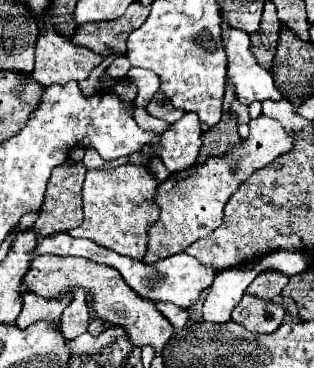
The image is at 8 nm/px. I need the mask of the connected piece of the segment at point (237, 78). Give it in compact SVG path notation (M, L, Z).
M229 28L223 36L223 48L227 54L227 78L233 84L235 96L241 104L249 106L259 100L278 101L283 98L277 90L273 76L257 64L257 58L249 50L249 34Z

